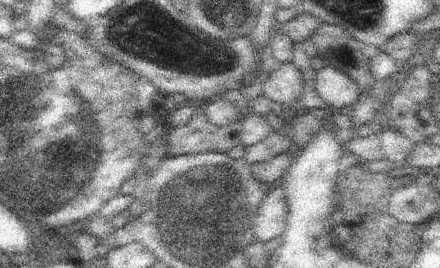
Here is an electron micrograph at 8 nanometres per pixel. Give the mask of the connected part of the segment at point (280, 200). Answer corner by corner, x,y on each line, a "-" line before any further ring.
272,187
270,193
264,197
256,223
254,223
254,235
256,241
266,243
274,237
280,237
286,231
288,225
288,199
282,187

